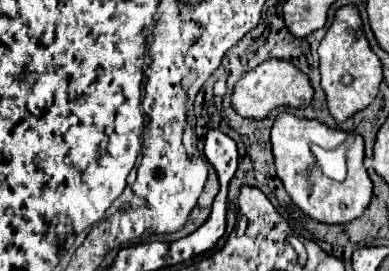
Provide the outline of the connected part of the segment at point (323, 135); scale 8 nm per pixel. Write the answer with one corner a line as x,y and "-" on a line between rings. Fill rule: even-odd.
282,113
276,117
272,125
272,153
276,159
276,173
282,179
292,203
310,219
330,225
342,225
358,219
372,201
372,181
364,167
364,139
360,135
350,135
344,131
336,131
326,127
320,121
300,119
290,113
-
350,143
348,151
348,175
346,179
334,181
328,179
316,167
316,157
312,153
312,145
320,145
324,149
336,149
338,145

